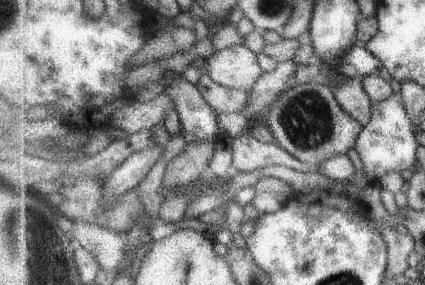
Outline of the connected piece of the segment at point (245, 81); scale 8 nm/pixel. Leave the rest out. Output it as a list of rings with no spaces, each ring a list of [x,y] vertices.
[[[234,45],[216,51],[208,60],[208,71],[218,84],[247,91],[252,91],[258,80],[266,74],[258,62],[258,53],[250,50],[246,45]]]

